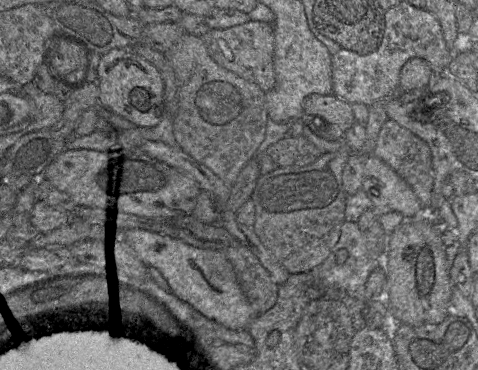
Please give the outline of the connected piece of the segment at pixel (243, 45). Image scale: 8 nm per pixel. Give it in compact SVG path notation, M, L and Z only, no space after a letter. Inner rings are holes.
M249 20L228 28L211 28L201 36L211 58L221 67L257 84L265 93L275 85L273 24Z

